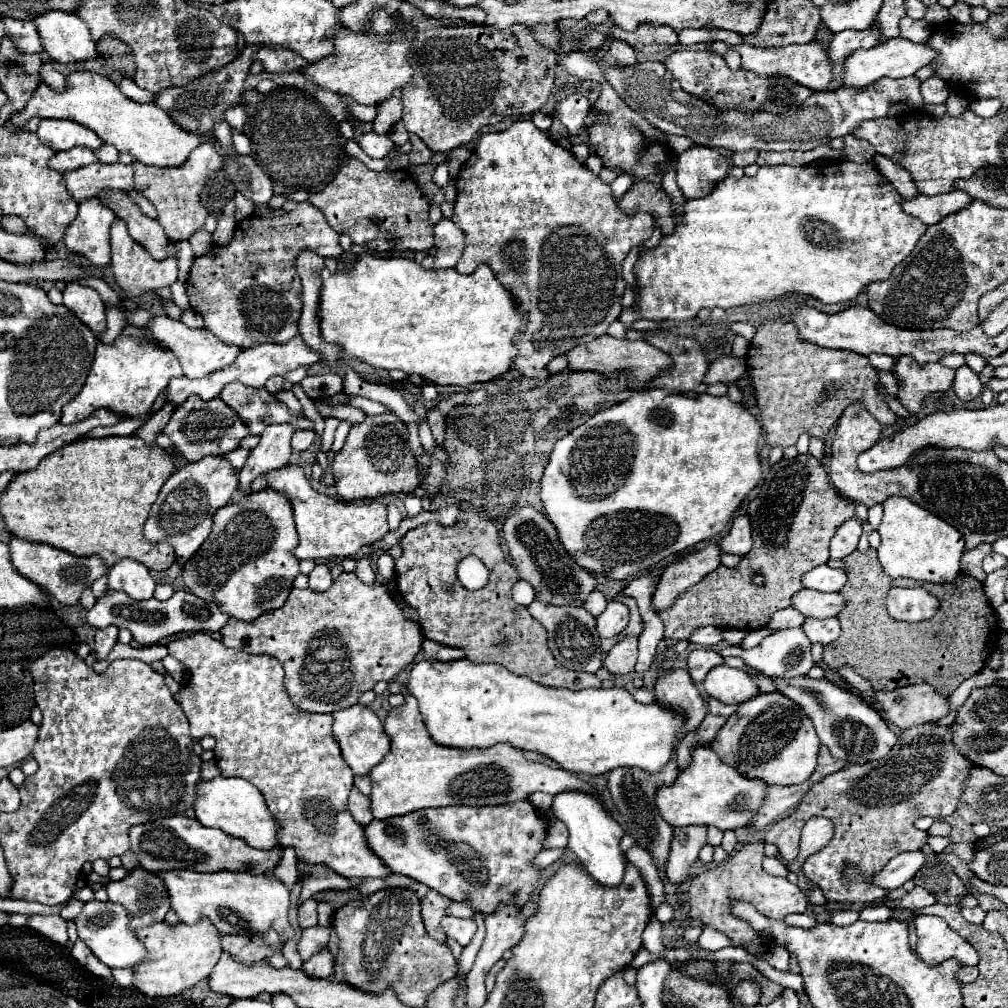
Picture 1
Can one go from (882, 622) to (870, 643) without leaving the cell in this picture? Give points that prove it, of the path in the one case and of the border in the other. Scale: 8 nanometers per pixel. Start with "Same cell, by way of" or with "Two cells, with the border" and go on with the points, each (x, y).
Same cell, by way of (876, 635)

